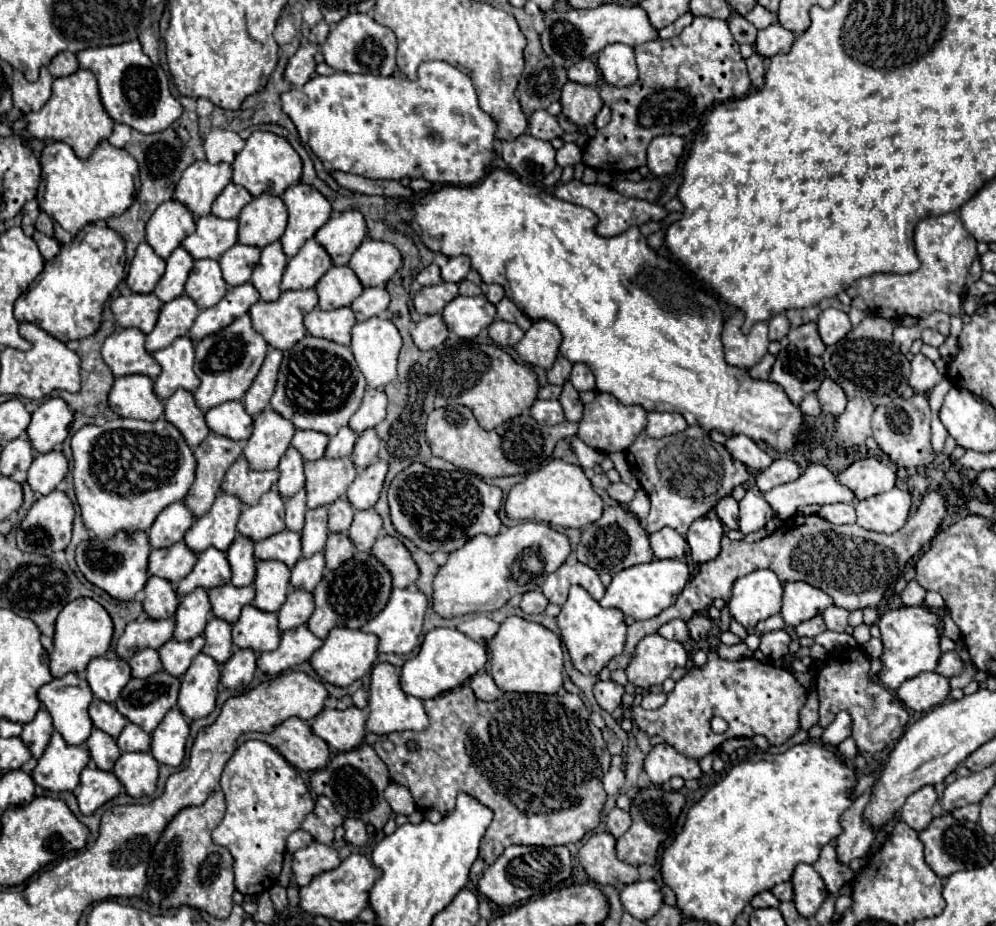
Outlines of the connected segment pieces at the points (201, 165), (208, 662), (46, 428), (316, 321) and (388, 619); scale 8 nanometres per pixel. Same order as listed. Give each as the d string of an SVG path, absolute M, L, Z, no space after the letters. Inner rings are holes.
M207 160L193 162L181 176L175 198L179 198L197 216L207 216L219 192L231 182L233 170L229 162L209 164Z
M197 654L189 670L181 676L177 708L189 718L205 718L215 710L221 666L207 654Z
M61 398L45 400L37 412L33 412L27 436L37 452L59 450L63 440L69 436L69 426L73 424L73 412Z
M349 306L335 310L315 308L305 316L305 328L311 336L327 338L343 346L351 344L351 328L355 326L355 314Z
M393 588L391 598L389 598L387 606L383 608L383 612L379 612L379 616L375 616L375 620L369 620L361 630L373 632L375 636L379 636L379 652L409 654L409 652L413 652L413 648L419 646L419 636L421 636L423 616L425 616L427 606L429 606L429 600L421 590L417 590L417 588Z

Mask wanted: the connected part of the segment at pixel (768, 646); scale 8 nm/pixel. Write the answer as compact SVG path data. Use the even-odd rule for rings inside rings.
M775 630L775 632L769 632L769 634L761 636L759 650L771 660L779 660L779 658L787 656L789 642L791 642L791 638L785 630Z

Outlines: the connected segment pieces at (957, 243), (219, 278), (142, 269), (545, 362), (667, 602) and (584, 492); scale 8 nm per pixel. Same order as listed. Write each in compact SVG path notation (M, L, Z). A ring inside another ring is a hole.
M957 212L927 216L915 228L915 248L921 260L921 268L911 274L873 274L859 278L857 292L865 306L881 318L895 320L901 316L927 318L931 312L945 312L957 316L961 312L961 290L965 276L977 254L977 240L965 230Z
M211 258L197 260L185 284L185 292L199 304L199 308L215 306L227 294L227 282L219 262Z
M141 242L127 274L127 286L139 294L153 292L163 272L165 272L165 260L157 256L147 242Z
M535 320L533 326L525 332L523 340L515 346L515 350L525 364L551 370L561 342L563 336L555 324L547 320Z
M655 558L647 564L637 564L635 568L625 568L623 572L615 574L599 604L605 608L619 608L625 616L633 616L635 620L649 620L675 604L687 580L689 580L689 568L685 562Z
M559 440L555 446L553 458L561 460L551 460L547 466L542 466L541 470L531 472L523 482L515 484L507 496L505 502L505 512L513 520L537 520L537 522L549 522L551 526L563 526L563 528L583 528L587 524L593 524L599 520L603 514L605 502L603 498L593 490L589 476L585 470L577 464L567 464L573 462L573 450L567 440Z

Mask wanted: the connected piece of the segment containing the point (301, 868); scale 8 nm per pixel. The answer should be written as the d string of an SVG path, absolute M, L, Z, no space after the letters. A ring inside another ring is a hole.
M313 842L293 854L293 872L299 886L307 886L321 872L329 872L339 866L339 856L333 846Z

